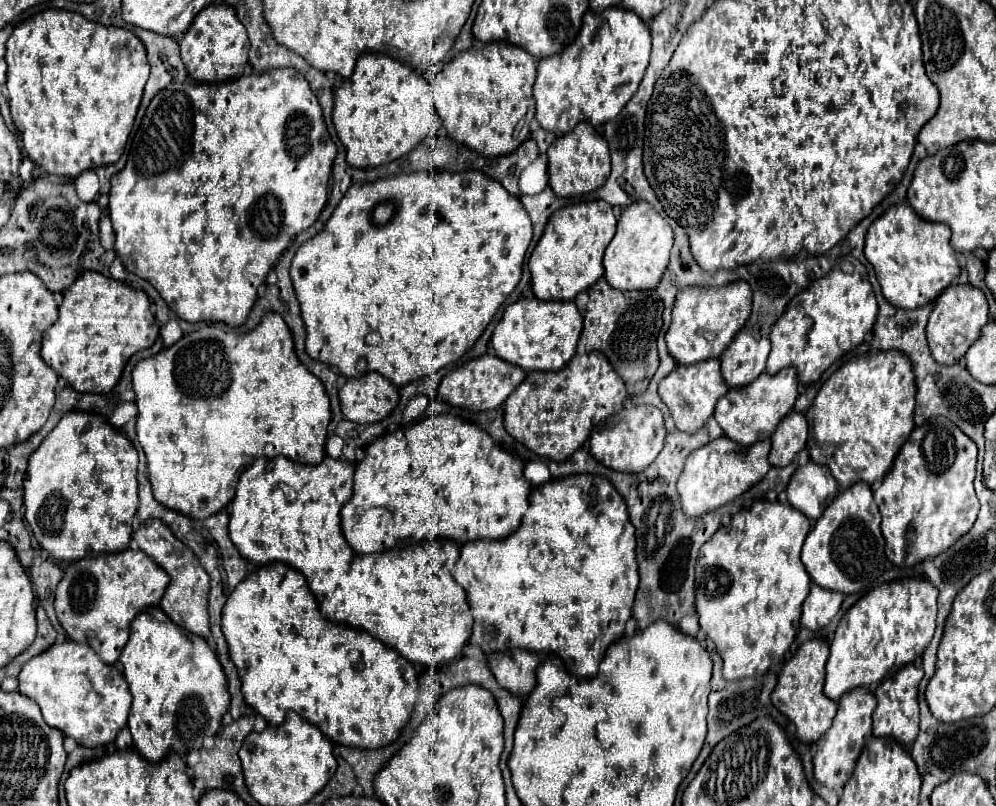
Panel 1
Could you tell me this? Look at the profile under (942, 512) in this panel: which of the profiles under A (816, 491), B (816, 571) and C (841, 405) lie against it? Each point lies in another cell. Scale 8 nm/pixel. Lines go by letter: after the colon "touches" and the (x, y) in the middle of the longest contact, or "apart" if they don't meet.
A: apart
B: touches (880, 522)
C: touches (895, 456)

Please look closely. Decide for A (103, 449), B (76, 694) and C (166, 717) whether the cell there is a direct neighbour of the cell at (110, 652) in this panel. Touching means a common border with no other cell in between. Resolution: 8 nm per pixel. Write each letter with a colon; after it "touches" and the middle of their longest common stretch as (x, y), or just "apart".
A: touches (97, 553)
B: touches (94, 650)
C: touches (129, 628)

